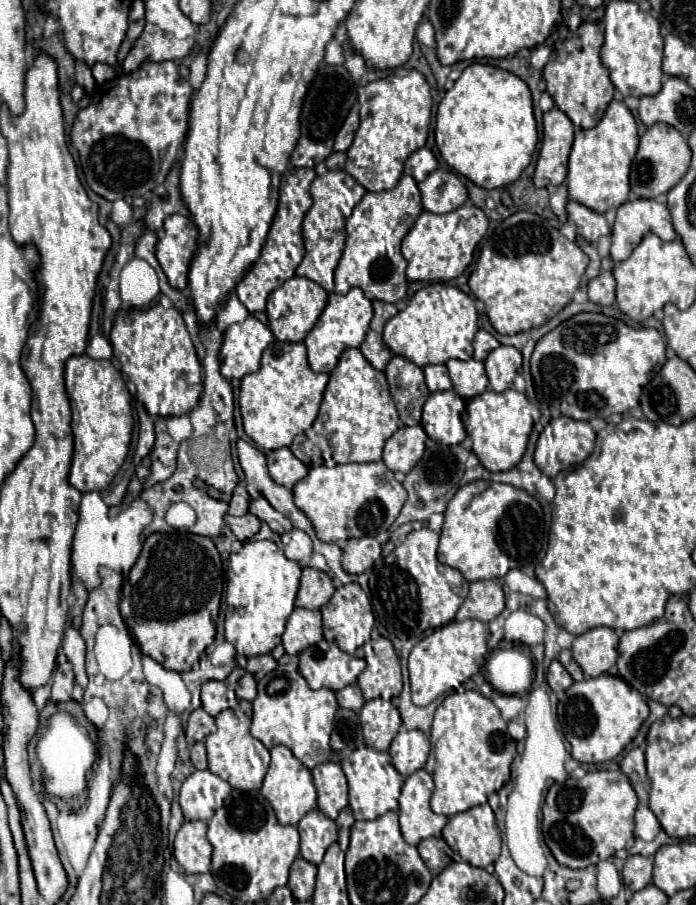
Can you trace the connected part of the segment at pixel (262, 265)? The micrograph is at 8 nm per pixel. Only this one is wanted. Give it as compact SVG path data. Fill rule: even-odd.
M297 168L297 172L287 170L283 174L281 188L279 188L279 208L277 208L275 220L271 224L271 230L267 234L267 242L261 250L261 258L251 266L251 270L237 284L237 290L235 290L237 298L245 304L245 308L251 314L265 310L267 296L273 290L277 290L285 280L293 278L299 262L303 260L305 246L303 246L303 236L301 236L301 222L303 222L305 212L311 208L309 186L311 186L313 178L315 178L315 170L311 170L311 168Z

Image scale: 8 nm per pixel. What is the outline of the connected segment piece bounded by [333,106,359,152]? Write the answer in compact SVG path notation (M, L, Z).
M351 108L349 116L345 118L341 130L335 135L333 151L334 152L346 152L347 148L351 146L353 142L353 136L355 136L355 130L359 126L359 108Z

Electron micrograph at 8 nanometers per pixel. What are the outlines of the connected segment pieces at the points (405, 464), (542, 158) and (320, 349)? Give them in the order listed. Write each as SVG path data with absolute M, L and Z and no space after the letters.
M401 426L383 448L383 462L393 472L407 474L423 456L427 434L421 426Z
M551 108L543 114L543 146L537 158L535 186L561 186L567 176L567 160L573 146L573 124L565 112Z
M351 288L345 296L341 294L329 294L329 302L319 316L313 330L305 336L309 366L313 372L331 372L337 366L337 360L343 350L357 348L365 340L365 332L369 330L369 322L373 318L373 306L371 300L365 298L361 288Z

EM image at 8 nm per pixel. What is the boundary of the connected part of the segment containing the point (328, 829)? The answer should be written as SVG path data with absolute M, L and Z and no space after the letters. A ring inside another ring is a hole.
M311 810L301 818L297 828L301 836L301 856L311 864L319 864L325 850L337 840L335 822L323 812Z

